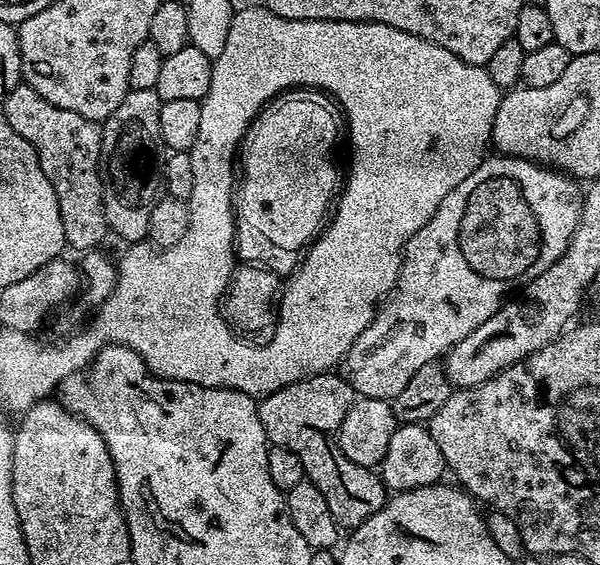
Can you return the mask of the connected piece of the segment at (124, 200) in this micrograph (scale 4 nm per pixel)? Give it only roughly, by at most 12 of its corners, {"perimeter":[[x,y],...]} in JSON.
{"perimeter":[[157,91],[101,124],[106,226],[145,240],[163,190]]}

